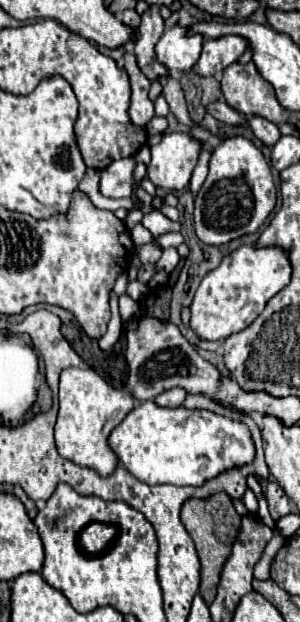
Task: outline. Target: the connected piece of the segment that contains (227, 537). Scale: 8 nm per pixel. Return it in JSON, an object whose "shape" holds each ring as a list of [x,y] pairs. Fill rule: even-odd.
{"shape":[[[219,491],[207,499],[187,499],[181,507],[181,521],[195,541],[195,549],[201,561],[201,583],[199,583],[199,595],[205,599],[205,603],[211,603],[215,599],[217,581],[223,569],[223,563],[227,561],[231,553],[231,545],[239,533],[241,517],[233,509],[231,497],[225,491]]]}

